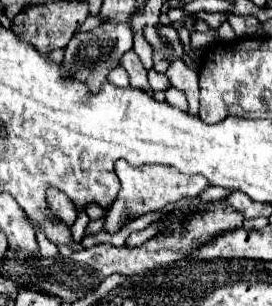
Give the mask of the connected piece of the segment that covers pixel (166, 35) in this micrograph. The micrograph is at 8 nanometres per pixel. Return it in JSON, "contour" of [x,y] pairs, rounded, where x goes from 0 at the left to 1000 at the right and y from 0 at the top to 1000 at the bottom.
{"contour":[[[537,82],[529,88],[529,127],[566,160],[566,225],[581,239],[610,239],[618,212],[647,186],[676,186],[676,147],[654,127],[654,101],[618,82]]]}

